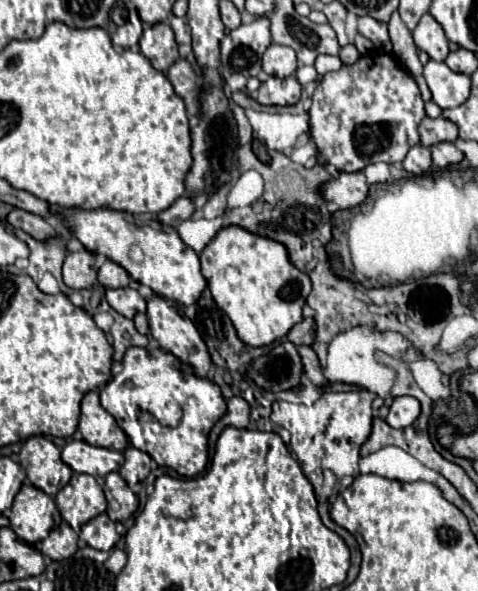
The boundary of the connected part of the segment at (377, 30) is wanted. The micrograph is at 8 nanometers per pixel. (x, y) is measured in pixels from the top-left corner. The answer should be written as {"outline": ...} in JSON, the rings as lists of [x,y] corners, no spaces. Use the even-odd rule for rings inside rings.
{"outline":[[[360,16],[358,18],[358,30],[360,30],[362,36],[370,38],[378,50],[386,50],[386,52],[392,50],[388,28],[386,28],[384,22],[374,20],[372,16]]]}

